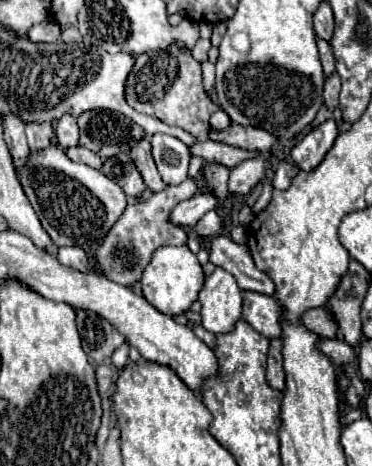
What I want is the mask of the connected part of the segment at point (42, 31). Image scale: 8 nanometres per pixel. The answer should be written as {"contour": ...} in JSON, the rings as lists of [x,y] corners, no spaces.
{"contour":[[[47,19],[39,25],[35,25],[31,31],[29,31],[29,39],[31,41],[57,41],[61,35],[61,27],[55,19]]]}

